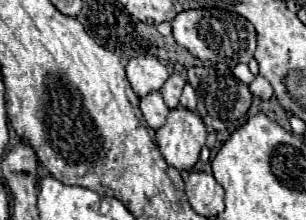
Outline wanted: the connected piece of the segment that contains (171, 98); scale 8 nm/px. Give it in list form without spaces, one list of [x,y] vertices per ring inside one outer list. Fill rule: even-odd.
[[[170,75],[168,81],[164,83],[164,87],[160,89],[162,97],[164,97],[164,103],[170,107],[170,109],[176,109],[178,107],[178,99],[180,99],[180,91],[184,87],[184,79],[180,75]]]

